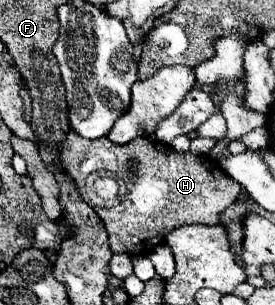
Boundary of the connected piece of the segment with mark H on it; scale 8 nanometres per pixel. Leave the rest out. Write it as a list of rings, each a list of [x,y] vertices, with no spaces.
[[[68,130],[64,144],[60,144],[58,152],[60,152],[60,158],[56,160],[56,166],[66,176],[70,176],[70,180],[82,194],[82,200],[90,202],[94,212],[104,222],[106,232],[108,232],[110,250],[114,254],[130,254],[130,256],[148,254],[166,240],[170,230],[182,224],[218,224],[224,210],[230,204],[234,204],[238,194],[242,192],[240,184],[234,182],[220,168],[220,164],[210,160],[208,156],[194,156],[192,152],[180,154],[172,146],[160,144],[156,140],[152,142],[148,138],[136,138],[124,146],[118,146],[118,144],[112,144],[108,138],[84,140],[74,130]]]

